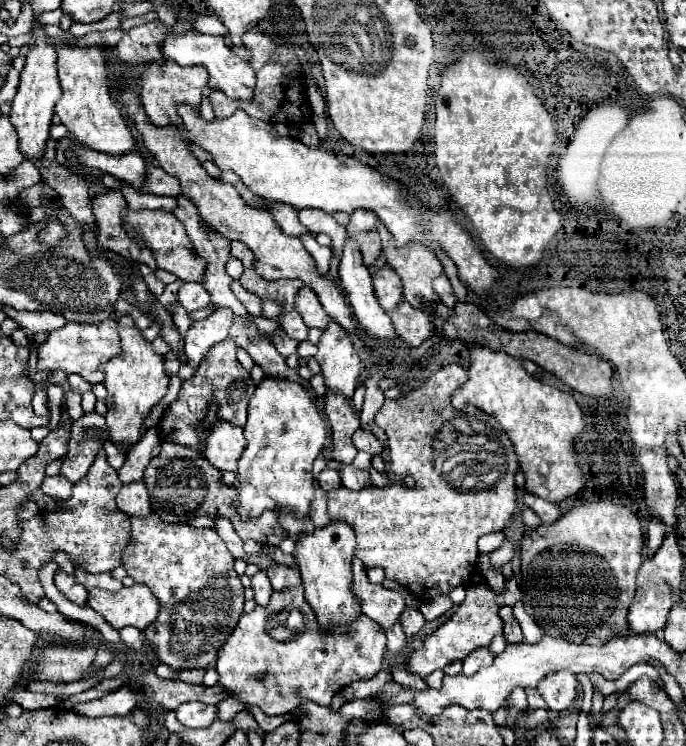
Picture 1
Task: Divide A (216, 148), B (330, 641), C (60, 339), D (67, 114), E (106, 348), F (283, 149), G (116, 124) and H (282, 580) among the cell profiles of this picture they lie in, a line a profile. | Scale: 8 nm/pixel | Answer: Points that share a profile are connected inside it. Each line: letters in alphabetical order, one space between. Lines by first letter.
A F
B
C E
D G
H

